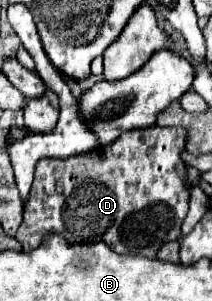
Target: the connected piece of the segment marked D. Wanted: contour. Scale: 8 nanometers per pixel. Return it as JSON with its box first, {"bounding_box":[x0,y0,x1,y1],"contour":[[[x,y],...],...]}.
{"bounding_box":[16,126,190,258],"contour":[[[148,126],[120,134],[110,146],[100,146],[92,152],[70,156],[66,160],[42,158],[36,164],[30,198],[24,208],[24,220],[16,232],[16,240],[24,252],[32,252],[50,234],[72,238],[72,242],[106,242],[118,254],[140,254],[156,258],[162,244],[182,238],[182,222],[188,212],[190,190],[186,186],[186,164],[182,152],[186,150],[188,132],[180,126]]]}

